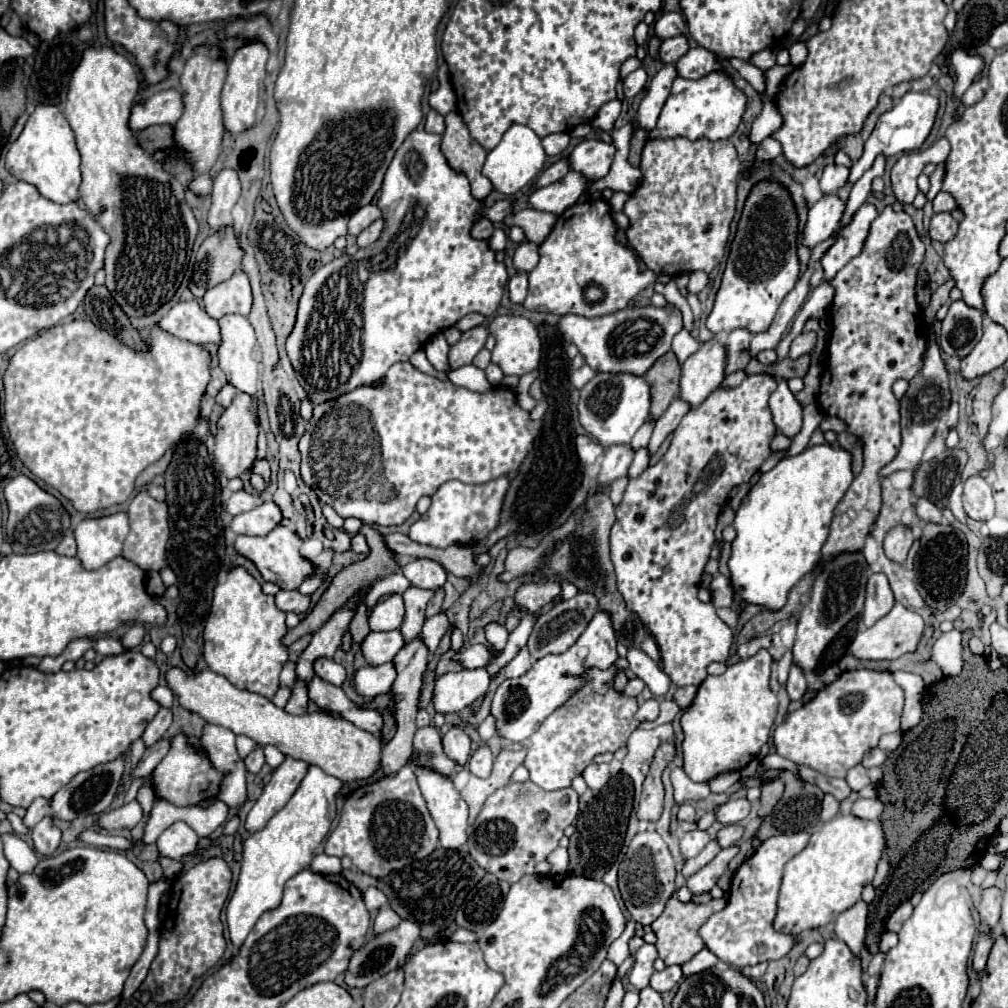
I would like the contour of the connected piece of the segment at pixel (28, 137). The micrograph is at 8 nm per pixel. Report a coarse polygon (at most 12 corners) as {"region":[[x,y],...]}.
{"region":[[39,104],[5,168],[47,200],[77,200],[81,156],[57,106]]}

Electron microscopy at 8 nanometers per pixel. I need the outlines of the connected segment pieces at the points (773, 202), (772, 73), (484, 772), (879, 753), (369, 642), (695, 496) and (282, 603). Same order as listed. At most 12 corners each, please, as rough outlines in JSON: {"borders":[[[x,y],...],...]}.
{"borders":[[[789,192],[749,194],[707,328],[765,332],[799,278]],[[773,66],[765,72],[769,98],[783,88],[793,66]],[[479,746],[469,760],[469,770],[487,778],[493,768],[491,750]],[[879,748],[863,756],[863,766],[873,768],[885,762],[885,752]],[[399,630],[369,632],[361,642],[367,664],[391,662],[403,648]],[[751,374],[627,484],[611,560],[663,672],[699,686],[731,628],[697,598],[731,488],[771,454]],[[279,590],[275,604],[283,612],[309,612],[311,596]]]}

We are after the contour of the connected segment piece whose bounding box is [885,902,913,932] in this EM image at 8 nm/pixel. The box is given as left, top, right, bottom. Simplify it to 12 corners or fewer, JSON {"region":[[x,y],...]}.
{"region":[[911,902],[901,904],[885,922],[887,932],[899,932],[913,912]]}

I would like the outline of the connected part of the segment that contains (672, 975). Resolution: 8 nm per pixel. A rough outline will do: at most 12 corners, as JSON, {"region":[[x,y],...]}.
{"region":[[681,966],[653,972],[651,988],[669,992],[681,978]]}

